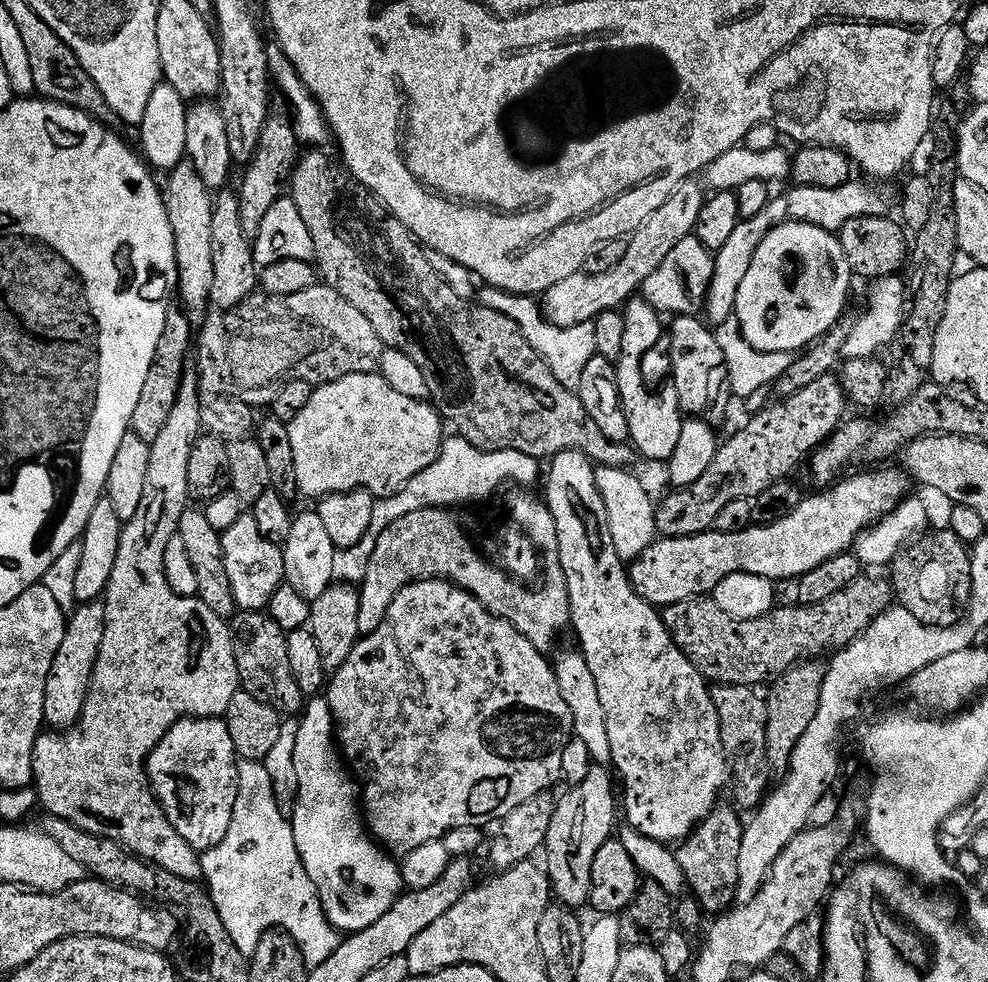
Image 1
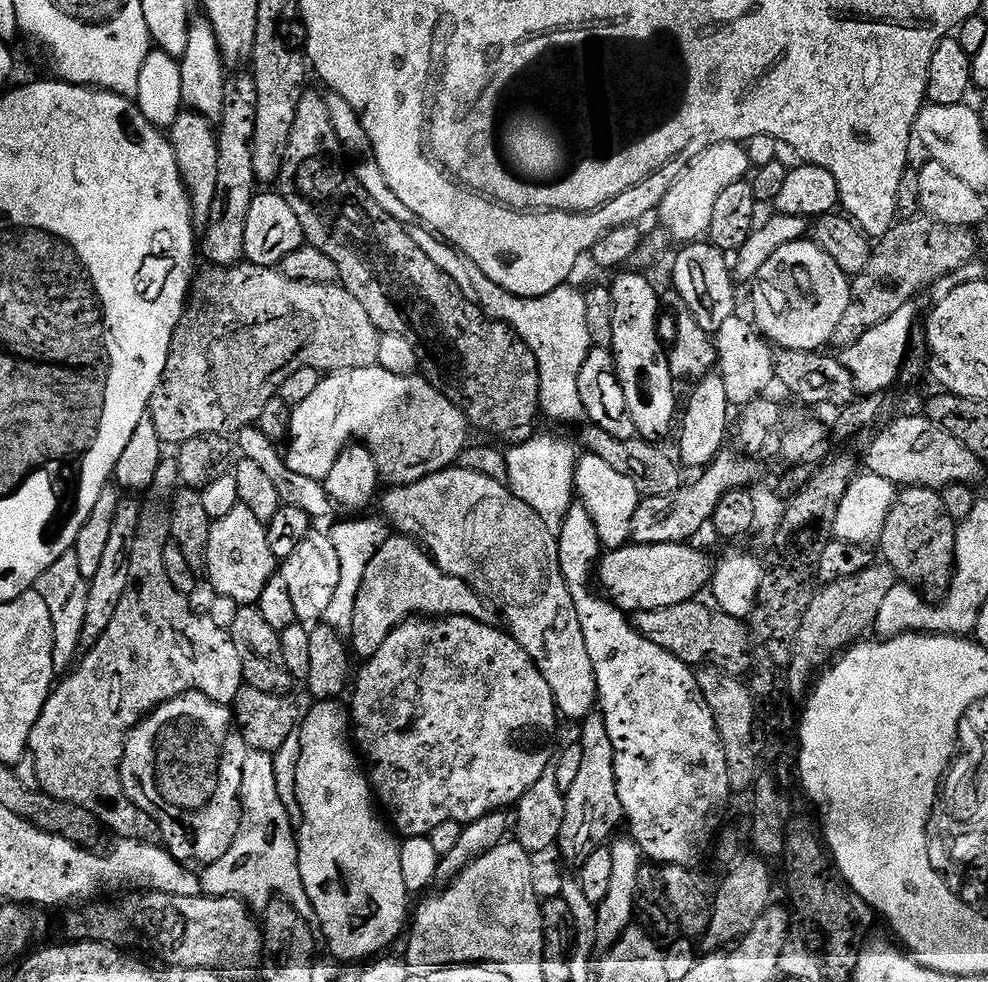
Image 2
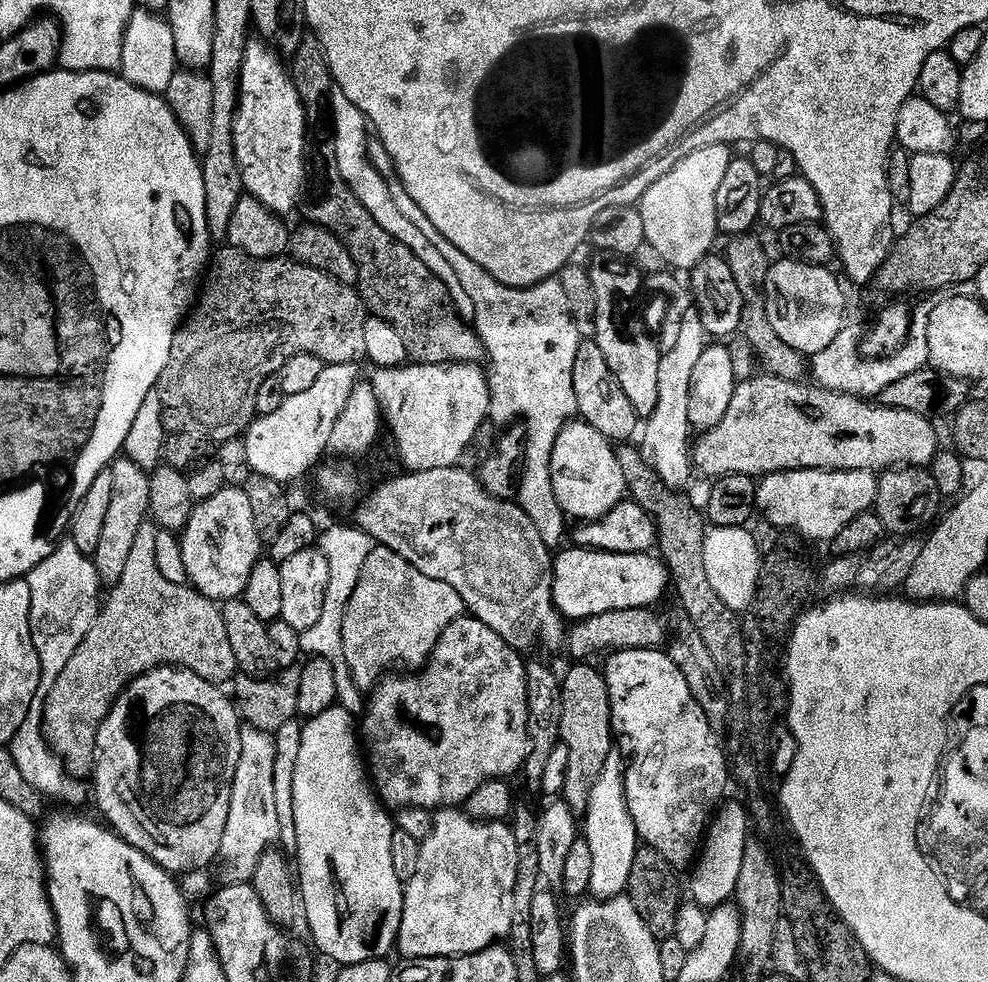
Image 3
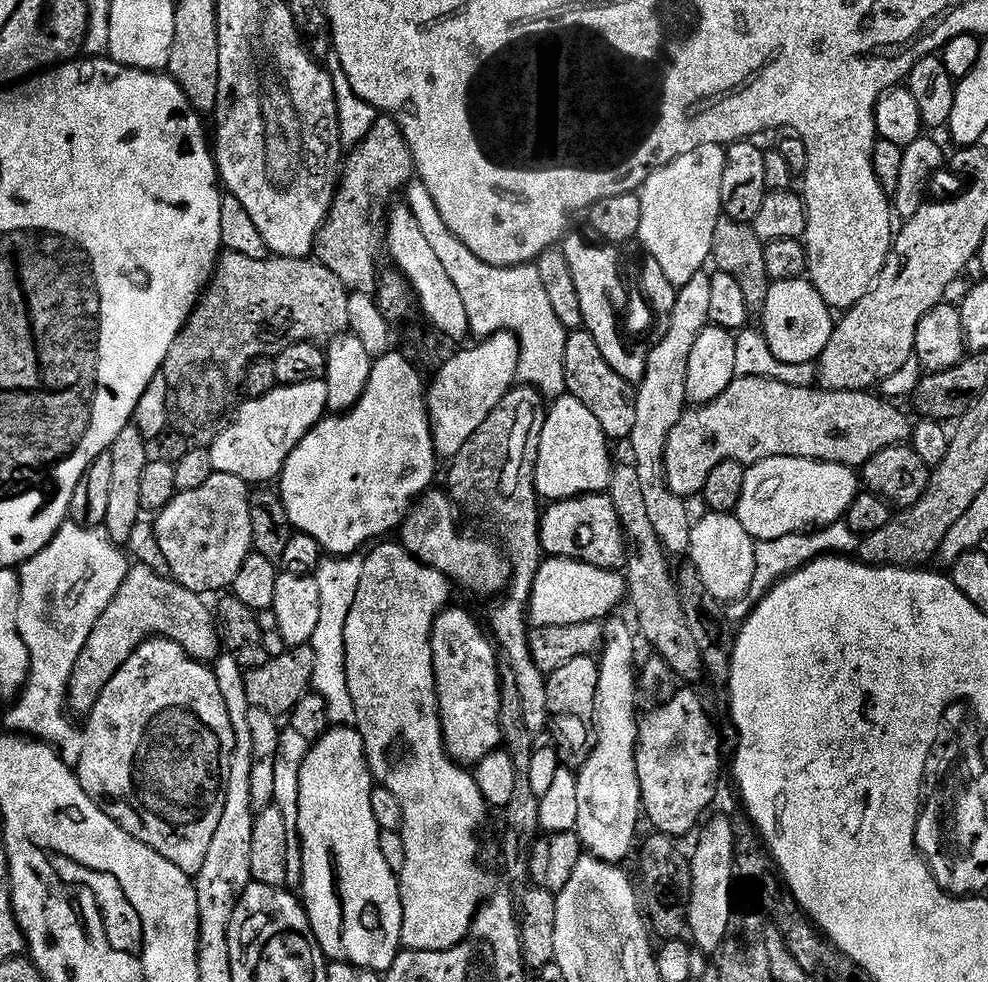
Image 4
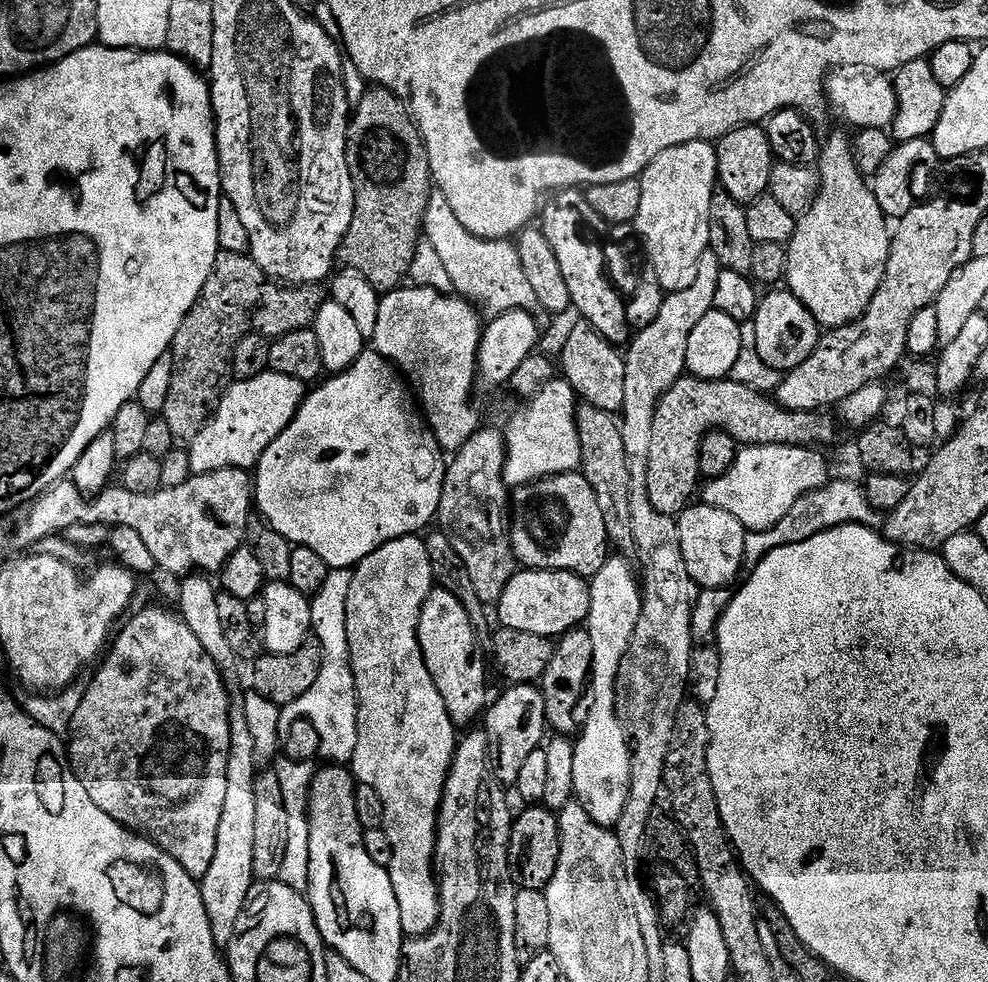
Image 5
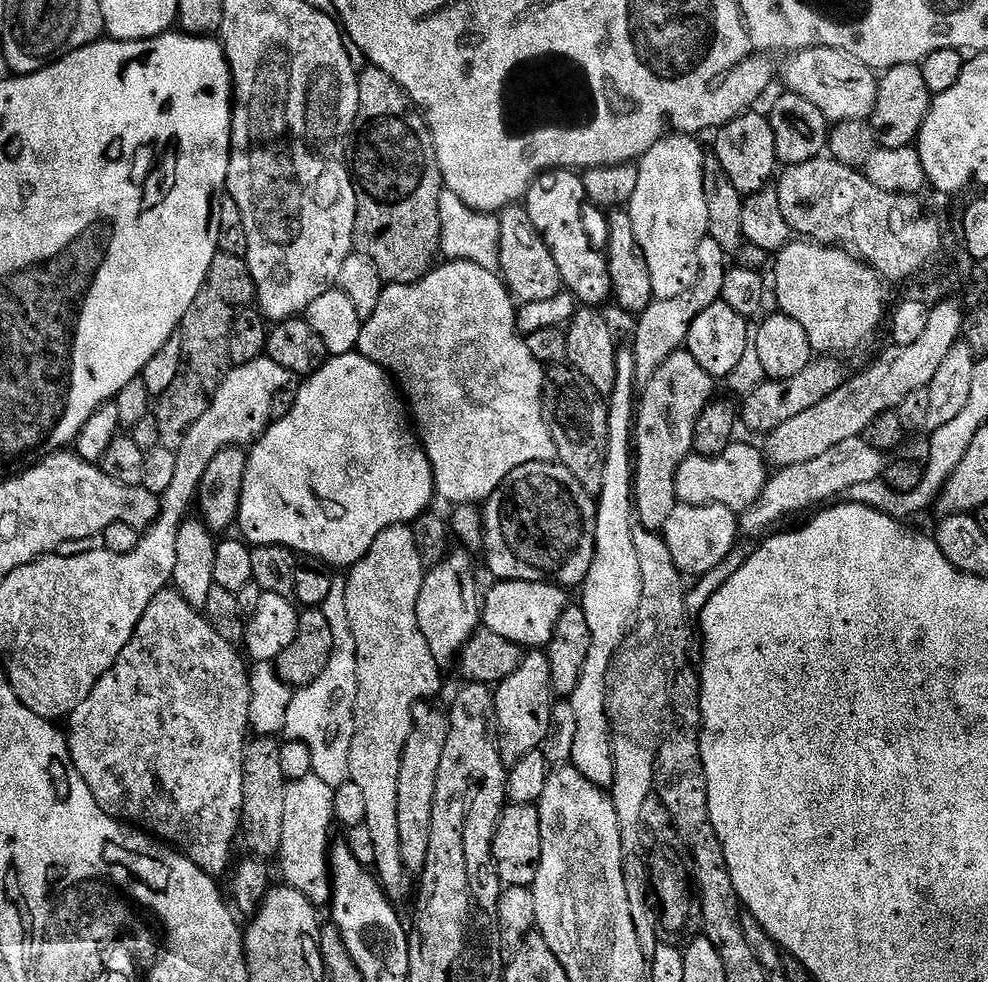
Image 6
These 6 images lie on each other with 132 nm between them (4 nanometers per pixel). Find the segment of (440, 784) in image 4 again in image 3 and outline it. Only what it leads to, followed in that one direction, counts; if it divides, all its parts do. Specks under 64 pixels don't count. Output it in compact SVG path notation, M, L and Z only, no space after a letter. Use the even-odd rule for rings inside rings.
M377 546L370 558L366 558L366 566L362 566L362 578L358 578L358 586L346 606L342 622L342 650L346 650L346 666L350 666L353 682L361 693L368 694L385 676L397 670L404 670L404 667L423 669L442 634L465 612L454 586L446 586L446 582L438 582L438 578L426 578L422 570L394 554L394 550ZM445 808L437 811L432 817L432 833L422 841L420 845L420 857L418 858L418 874L414 874L414 878L410 878L404 884L404 909L402 910L402 926L400 927L400 938L398 941L398 952L401 952L405 957L405 961L411 962L414 960L429 960L430 958L438 958L439 956L469 956L470 954L478 954L482 950L493 947L497 942L504 942L512 935L512 919L514 918L514 890L518 882L518 842L514 842L514 834L511 827L504 822L481 822L472 819L467 811L457 810L456 808Z

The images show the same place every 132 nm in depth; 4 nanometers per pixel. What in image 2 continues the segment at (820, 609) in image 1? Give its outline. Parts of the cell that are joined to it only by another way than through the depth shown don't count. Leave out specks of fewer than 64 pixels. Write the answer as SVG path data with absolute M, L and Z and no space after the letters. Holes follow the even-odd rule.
M699 599L687 600L678 606L662 606L662 610L646 610L634 616L634 627L654 646L662 646L674 658L689 666L720 668L735 673L736 660L749 655L750 633L745 621L720 611L711 603L700 604Z

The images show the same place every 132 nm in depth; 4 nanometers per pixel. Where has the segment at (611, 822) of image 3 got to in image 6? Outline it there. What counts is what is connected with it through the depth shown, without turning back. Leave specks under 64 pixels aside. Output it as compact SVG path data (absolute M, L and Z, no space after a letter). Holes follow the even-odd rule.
M620 350L616 354L616 381L614 382L614 390L612 395L607 397L608 406L608 453L606 454L606 466L604 467L604 478L602 480L602 490L598 497L596 505L596 553L594 554L594 562L590 566L590 574L584 579L582 591L584 591L584 600L582 599L582 606L586 610L586 619L590 626L590 654L586 654L586 666L582 666L582 678L578 678L578 686L574 690L570 701L574 708L575 721L578 722L577 733L574 739L573 756L571 758L571 767L577 768L581 774L585 776L590 782L594 782L599 788L608 790L611 789L614 782L614 758L612 757L612 728L608 724L608 707L606 706L606 690L608 689L608 671L610 670L610 662L616 657L616 650L620 647L624 637L628 635L630 629L633 627L636 619L636 611L642 602L642 570L638 570L638 553L634 550L634 534L632 533L634 527L634 425L638 415L638 381L636 378L636 357L632 355L631 351Z

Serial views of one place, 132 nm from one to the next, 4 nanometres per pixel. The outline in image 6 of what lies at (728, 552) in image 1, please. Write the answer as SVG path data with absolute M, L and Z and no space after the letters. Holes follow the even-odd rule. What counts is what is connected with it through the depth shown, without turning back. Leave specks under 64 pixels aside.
M502 580L493 583L488 596L482 600L482 624L502 638L519 644L528 650L543 649L552 640L554 626L562 618L564 608L570 603L569 593L559 584L542 582L522 582L521 580Z

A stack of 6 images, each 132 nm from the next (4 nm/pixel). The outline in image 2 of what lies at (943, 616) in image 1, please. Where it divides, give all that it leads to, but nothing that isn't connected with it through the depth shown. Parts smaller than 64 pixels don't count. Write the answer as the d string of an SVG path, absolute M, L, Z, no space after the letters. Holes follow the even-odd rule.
M904 486L900 497L891 501L886 526L882 530L878 547L883 559L896 572L903 583L922 589L928 598L940 598L952 585L956 566L957 521L946 514L943 495L934 488Z

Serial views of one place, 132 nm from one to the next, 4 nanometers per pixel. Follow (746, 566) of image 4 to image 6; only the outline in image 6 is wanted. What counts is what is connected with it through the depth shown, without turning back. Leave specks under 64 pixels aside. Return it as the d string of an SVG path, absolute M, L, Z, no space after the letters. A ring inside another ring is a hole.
M709 502L702 506L690 506L677 503L670 518L666 518L662 535L666 546L670 546L670 554L680 573L688 578L699 578L714 570L714 566L718 566L718 562L726 559L737 547L738 516L733 509L721 504Z

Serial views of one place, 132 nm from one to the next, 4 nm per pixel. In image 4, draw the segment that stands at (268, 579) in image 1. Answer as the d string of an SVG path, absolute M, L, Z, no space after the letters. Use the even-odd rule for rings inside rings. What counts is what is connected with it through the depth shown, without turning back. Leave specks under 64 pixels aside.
M213 472L198 490L177 492L161 512L155 513L158 546L166 554L171 579L186 590L201 594L220 594L231 589L242 562L254 550L249 495L250 486L242 478Z

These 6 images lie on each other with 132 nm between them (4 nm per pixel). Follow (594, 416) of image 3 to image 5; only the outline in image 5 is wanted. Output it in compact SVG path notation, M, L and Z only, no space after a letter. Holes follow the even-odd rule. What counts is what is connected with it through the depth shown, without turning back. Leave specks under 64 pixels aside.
M576 322L569 330L568 337L564 340L564 349L560 352L560 360L558 356L558 368L563 379L568 381L568 385L583 403L613 414L623 413L626 402L624 356L621 349L602 338L602 334L598 334L594 326Z

